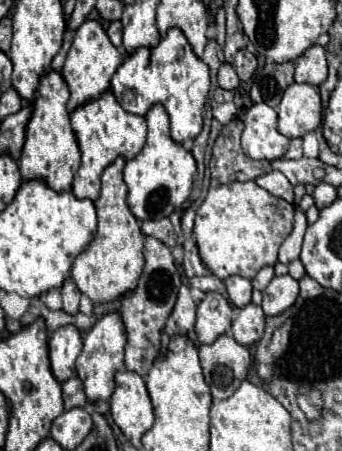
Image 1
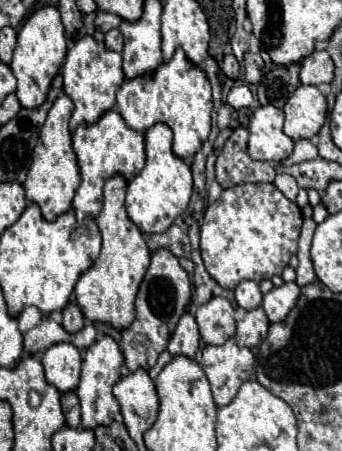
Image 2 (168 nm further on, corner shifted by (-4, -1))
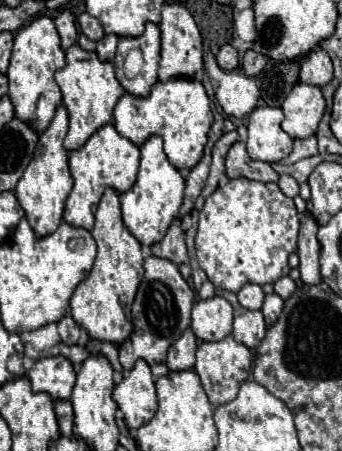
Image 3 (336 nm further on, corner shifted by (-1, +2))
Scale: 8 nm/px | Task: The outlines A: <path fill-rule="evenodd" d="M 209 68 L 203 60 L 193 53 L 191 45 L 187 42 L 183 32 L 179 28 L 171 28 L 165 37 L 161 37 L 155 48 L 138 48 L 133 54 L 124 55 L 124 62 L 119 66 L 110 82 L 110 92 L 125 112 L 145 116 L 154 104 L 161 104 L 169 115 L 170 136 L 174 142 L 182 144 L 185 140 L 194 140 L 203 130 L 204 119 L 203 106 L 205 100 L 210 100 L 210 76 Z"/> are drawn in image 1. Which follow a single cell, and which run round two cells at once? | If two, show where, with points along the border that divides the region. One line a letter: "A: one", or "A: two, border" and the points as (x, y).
A: one

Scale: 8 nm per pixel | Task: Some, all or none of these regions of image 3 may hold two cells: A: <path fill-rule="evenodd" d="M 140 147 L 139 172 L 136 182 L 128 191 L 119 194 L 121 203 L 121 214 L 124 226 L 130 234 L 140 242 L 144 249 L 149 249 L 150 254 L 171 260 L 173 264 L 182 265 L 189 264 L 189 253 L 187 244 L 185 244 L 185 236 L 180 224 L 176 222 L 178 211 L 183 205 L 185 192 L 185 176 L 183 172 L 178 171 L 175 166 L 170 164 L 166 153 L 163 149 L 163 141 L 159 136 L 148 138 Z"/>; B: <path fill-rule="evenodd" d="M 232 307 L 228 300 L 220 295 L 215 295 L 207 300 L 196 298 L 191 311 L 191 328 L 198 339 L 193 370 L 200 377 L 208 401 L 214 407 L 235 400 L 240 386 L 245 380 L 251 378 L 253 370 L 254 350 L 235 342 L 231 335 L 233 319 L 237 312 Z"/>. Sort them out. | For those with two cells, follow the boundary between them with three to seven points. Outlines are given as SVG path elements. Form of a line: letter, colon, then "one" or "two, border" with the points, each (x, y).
A: two, border (175, 222), (164, 233), (160, 241), (153, 243), (148, 248)
B: two, border (230, 335), (225, 335), (215, 341), (201, 340), (198, 342)

